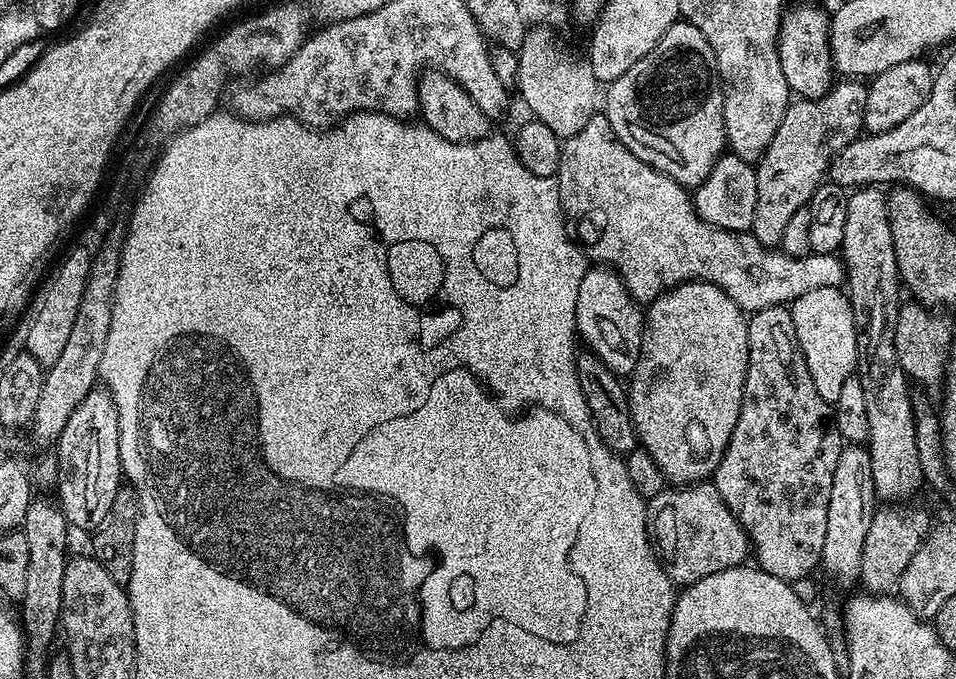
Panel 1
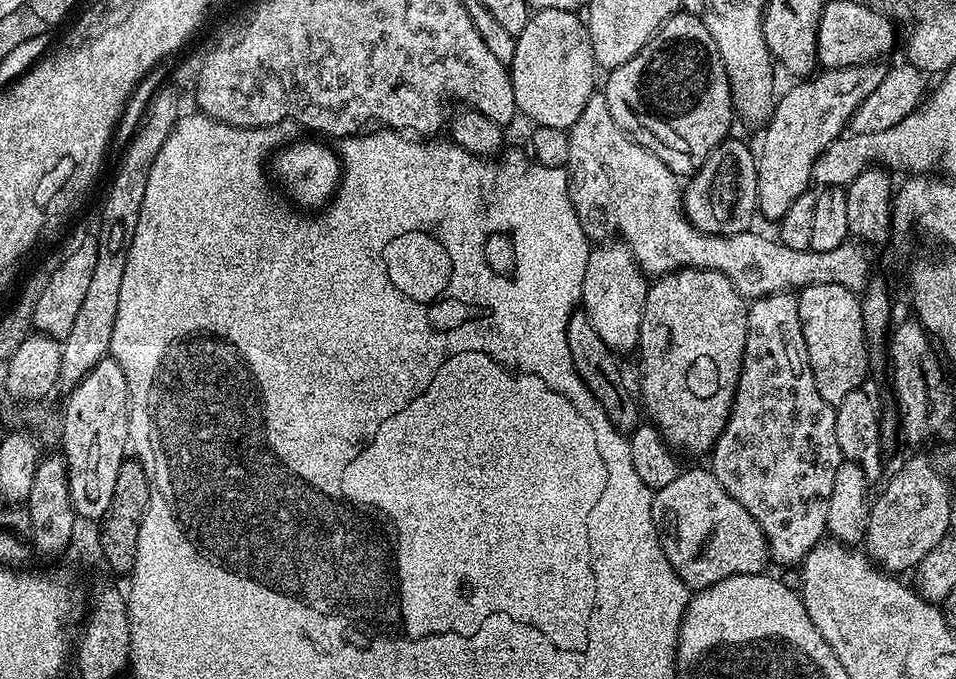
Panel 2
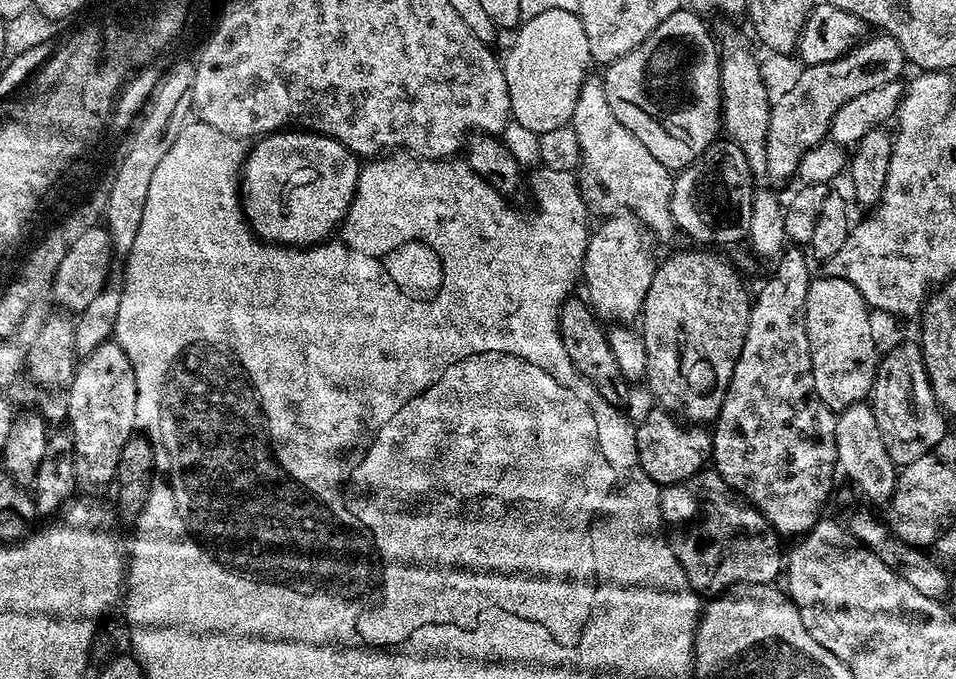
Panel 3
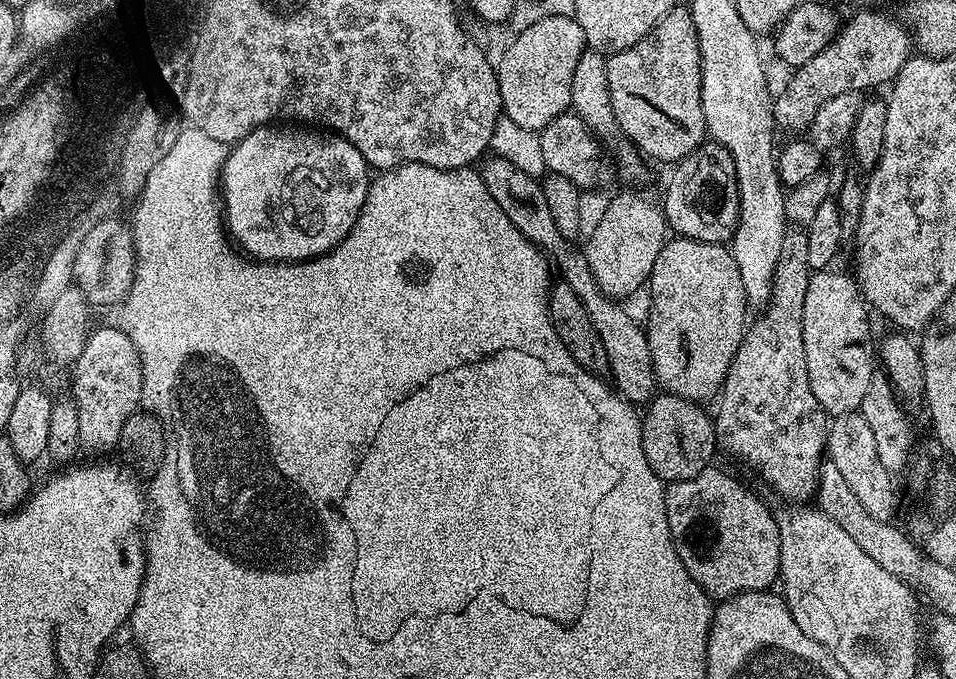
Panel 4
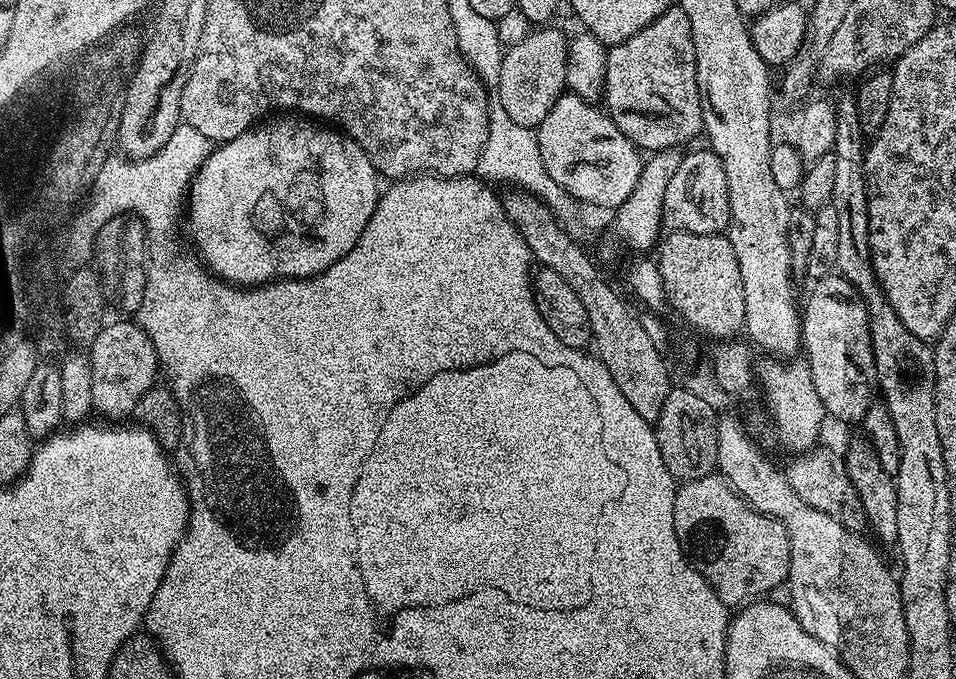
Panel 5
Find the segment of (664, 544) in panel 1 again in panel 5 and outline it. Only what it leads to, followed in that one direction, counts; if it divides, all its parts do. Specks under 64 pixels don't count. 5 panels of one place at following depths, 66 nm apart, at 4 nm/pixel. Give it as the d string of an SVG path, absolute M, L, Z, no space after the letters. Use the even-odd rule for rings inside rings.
M719 474L689 480L677 487L674 498L674 530L678 534L678 542L685 558L695 566L698 574L702 574L702 578L706 578L706 582L710 582L714 594L718 594L723 604L743 605L753 598L772 594L779 584L781 587L787 581L790 542L782 522L774 516L756 512Z

